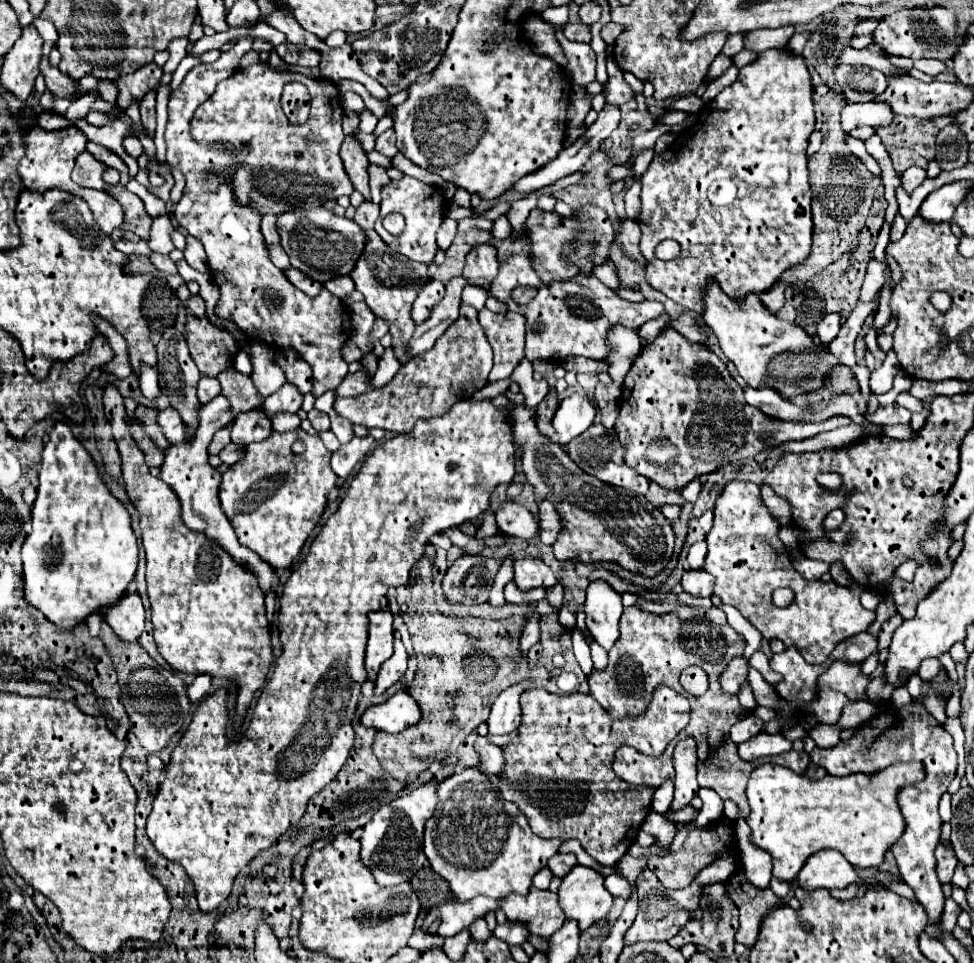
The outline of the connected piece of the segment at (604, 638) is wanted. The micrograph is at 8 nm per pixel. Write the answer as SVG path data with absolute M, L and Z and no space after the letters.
M604 579L590 581L586 589L586 627L592 637L606 649L618 639L618 619L622 615L622 599Z

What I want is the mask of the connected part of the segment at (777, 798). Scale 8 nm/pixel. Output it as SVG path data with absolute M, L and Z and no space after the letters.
M774 763L760 765L756 771L752 771L746 787L746 797L750 803L750 813L746 817L750 827L750 841L772 855L772 875L780 881L796 879L806 859L820 849L840 851L854 867L878 867L884 859L884 853L890 849L890 843L894 843L894 839L898 839L898 835L904 831L904 819L896 803L896 791L898 787L918 779L922 779L922 767L918 767L918 763L894 763L872 777L862 773L846 777L826 775L818 781L806 779L806 775L798 775Z

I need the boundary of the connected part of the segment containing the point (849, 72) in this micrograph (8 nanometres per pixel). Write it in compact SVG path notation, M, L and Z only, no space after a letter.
M840 65L834 67L834 75L846 99L850 99L852 103L872 101L874 95L880 95L886 89L886 77L870 67Z

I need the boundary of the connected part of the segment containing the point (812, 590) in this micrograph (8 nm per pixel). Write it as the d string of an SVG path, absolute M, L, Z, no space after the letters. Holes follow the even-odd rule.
M732 481L724 487L716 499L714 525L706 535L708 555L704 569L716 577L714 595L736 607L764 639L780 639L786 647L796 647L808 663L824 663L830 651L842 639L866 631L874 621L874 611L860 605L862 585L852 583L850 587L834 581L808 581L796 569L792 569L786 545L778 537L780 521L768 511L760 497L756 483ZM788 587L794 591L790 605L778 609L772 603L772 591Z

